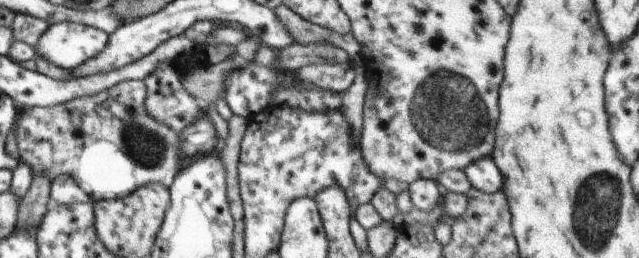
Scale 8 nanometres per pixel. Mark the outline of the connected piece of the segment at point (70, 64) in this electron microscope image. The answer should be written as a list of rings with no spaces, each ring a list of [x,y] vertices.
[[[64,21],[49,25],[34,48],[38,58],[71,71],[100,54],[108,41],[103,30]]]

